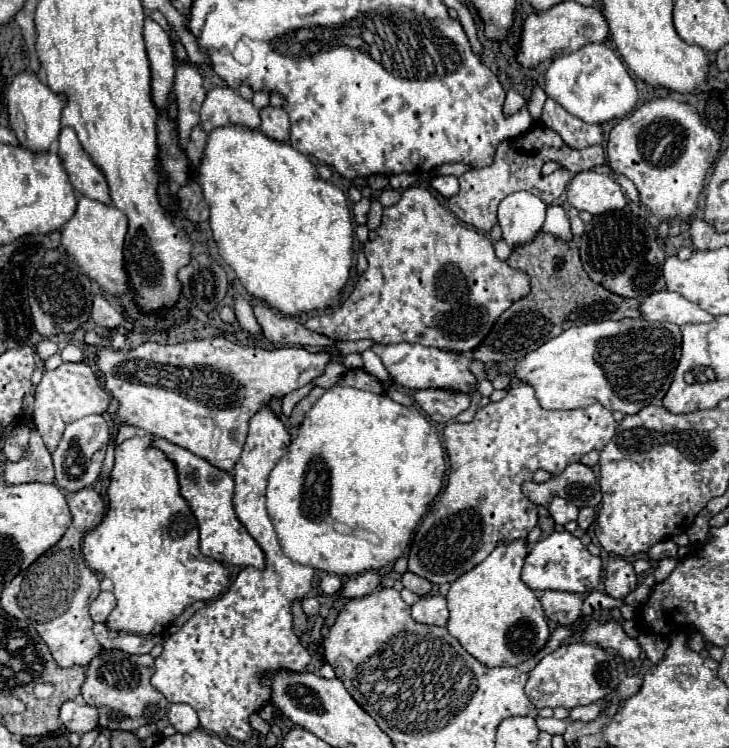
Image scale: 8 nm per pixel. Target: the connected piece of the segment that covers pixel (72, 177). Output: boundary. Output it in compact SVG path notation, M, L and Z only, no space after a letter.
M62 128L58 142L60 142L58 156L62 160L62 166L74 190L92 200L110 204L110 192L108 192L106 178L100 172L100 168L90 160L90 156L82 150L76 138L76 132L72 128Z

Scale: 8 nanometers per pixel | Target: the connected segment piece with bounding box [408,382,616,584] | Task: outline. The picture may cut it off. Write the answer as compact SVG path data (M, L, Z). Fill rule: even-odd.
M516 384L500 402L478 408L472 422L450 422L444 428L449 460L448 484L418 526L408 570L432 584L454 582L478 566L498 542L526 538L538 522L536 504L520 490L536 470L558 475L590 450L602 450L616 432L612 410L592 404L578 410L544 410L530 384Z

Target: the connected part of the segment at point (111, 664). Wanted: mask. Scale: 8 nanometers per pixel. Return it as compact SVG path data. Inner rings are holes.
M102 650L88 666L82 698L100 712L100 728L136 732L140 726L156 724L168 712L168 700L150 684L154 674L154 658L150 654L132 656L126 652Z

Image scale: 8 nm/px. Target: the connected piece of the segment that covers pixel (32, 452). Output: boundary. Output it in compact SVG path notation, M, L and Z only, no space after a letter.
M32 420L26 422L30 428L28 450L18 462L4 462L4 480L6 484L26 484L26 482L54 482L52 456L46 450L36 424Z

